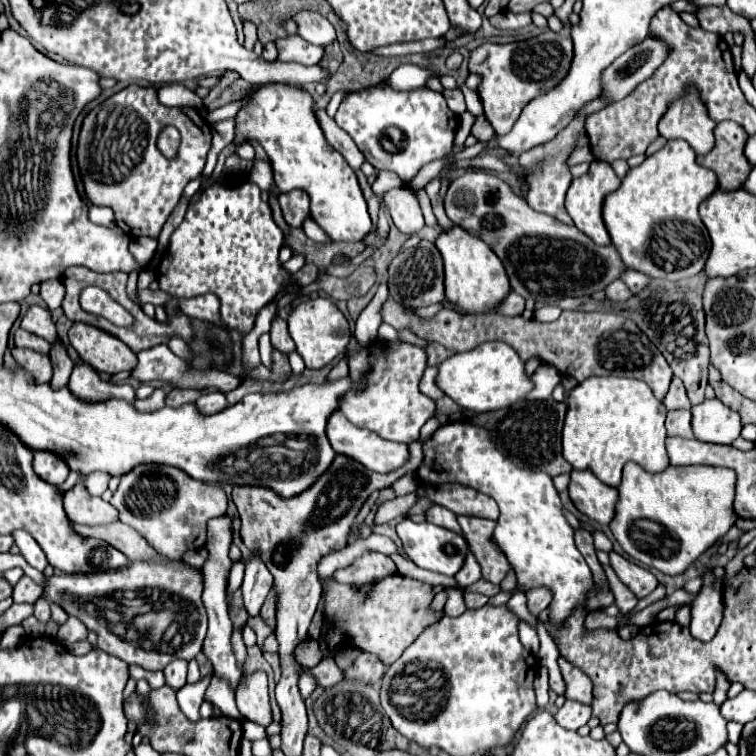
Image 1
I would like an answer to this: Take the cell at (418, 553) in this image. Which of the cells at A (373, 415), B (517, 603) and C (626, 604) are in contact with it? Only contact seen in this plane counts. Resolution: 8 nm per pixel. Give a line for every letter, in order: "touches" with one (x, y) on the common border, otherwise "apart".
A: apart
B: apart
C: apart

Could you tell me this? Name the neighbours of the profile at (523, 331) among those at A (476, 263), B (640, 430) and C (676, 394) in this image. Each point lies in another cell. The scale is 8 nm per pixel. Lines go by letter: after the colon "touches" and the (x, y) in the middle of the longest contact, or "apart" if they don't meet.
A: touches (480, 313)
B: touches (626, 376)
C: touches (668, 388)

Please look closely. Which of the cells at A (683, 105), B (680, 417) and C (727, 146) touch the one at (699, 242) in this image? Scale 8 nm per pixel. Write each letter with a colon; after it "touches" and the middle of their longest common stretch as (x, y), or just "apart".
A: touches (686, 142)
B: apart
C: touches (709, 169)

